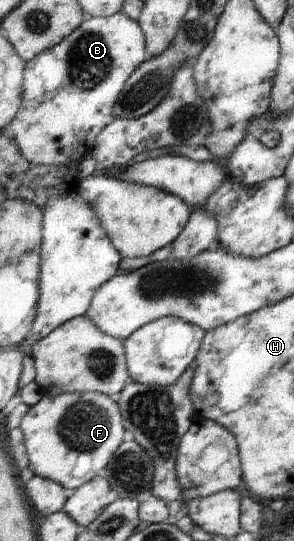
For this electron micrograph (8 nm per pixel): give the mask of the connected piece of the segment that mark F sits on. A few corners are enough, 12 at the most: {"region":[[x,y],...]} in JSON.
{"region":[[101,393],[44,395],[19,428],[28,468],[70,493],[126,430]]}

